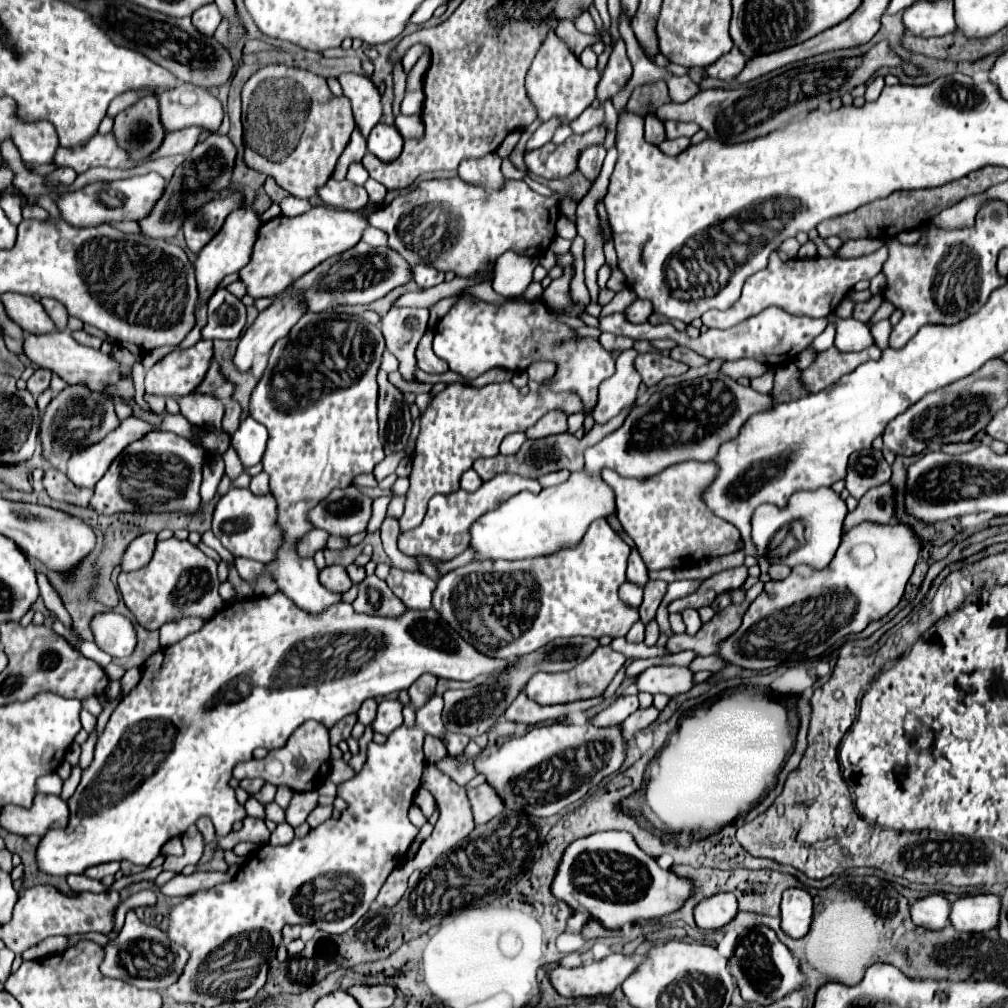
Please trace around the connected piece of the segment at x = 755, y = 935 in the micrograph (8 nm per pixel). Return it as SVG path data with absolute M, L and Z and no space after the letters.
M770 927L746 929L744 935L740 935L736 941L728 967L738 983L742 999L758 1005L770 1005L786 997L788 993L796 991L804 981L798 961L792 957L790 949L776 937L776 933Z

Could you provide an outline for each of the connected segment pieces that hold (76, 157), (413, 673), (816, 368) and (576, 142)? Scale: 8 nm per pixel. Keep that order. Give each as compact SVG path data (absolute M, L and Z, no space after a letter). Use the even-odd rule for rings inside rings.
M96 133L94 139L88 139L88 143L84 143L84 147L60 147L52 163L56 167L72 167L76 173L84 173L90 167L120 167L126 163L126 159L128 153L116 147L116 139L112 139L112 133Z
M276 591L270 597L258 597L258 599L250 597L250 599L244 599L242 603L226 605L200 631L188 635L184 641L178 641L170 647L158 649L140 665L140 683L136 683L136 687L114 709L110 721L104 727L104 733L98 737L94 759L88 765L88 769L82 771L82 781L80 781L78 789L74 791L74 795L70 797L68 827L48 831L48 835L44 835L44 839L38 847L38 855L36 855L38 867L50 875L84 873L88 867L108 863L108 861L130 861L130 863L148 867L160 855L160 849L168 839L184 835L184 831L190 825L194 825L202 815L208 815L212 819L218 837L226 837L232 831L232 825L246 817L246 809L244 809L244 805L240 805L236 801L234 789L228 787L228 779L232 777L234 765L240 761L248 761L256 747L268 747L268 749L282 747L288 741L288 737L292 735L292 731L298 729L308 719L316 719L318 723L332 727L344 715L356 713L360 709L362 701L366 701L370 697L378 697L378 695L384 697L384 695L400 691L400 689L408 689L424 673L432 673L432 675L444 677L444 679L470 681L476 675L494 675L496 671L504 669L506 665L508 665L506 659L492 659L492 657L478 653L456 631L452 631L452 627L448 627L448 623L444 623L444 619L440 619L436 609L428 609L428 611L408 611L406 609L406 613L400 615L400 619L382 619L376 615L356 613L350 603L338 603L336 607L328 607L328 611L324 611L324 615L308 615L280 591Z
M876 345L862 351L852 351L852 353L844 353L836 347L830 347L826 351L820 351L812 361L812 365L802 371L802 381L812 393L818 393L838 383L842 375L852 373L858 365L870 359L878 359L880 353L882 351Z
M600 125L584 135L572 135L566 143L560 145L546 143L536 151L528 151L524 157L528 171L546 179L568 177L570 173L576 171L578 157L582 155L582 151L592 145L602 145L604 137L606 137L606 127Z

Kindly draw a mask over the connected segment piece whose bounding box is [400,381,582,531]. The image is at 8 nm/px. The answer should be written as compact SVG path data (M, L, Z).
M510 381L490 383L482 389L464 387L460 383L448 385L436 397L432 397L428 409L420 417L420 433L416 451L412 455L410 489L406 499L406 511L400 517L400 529L414 529L426 515L426 507L432 495L452 493L460 487L460 477L480 457L494 457L502 439L516 431L532 427L546 411L562 409L564 413L582 411L582 401L574 393L552 393L542 385L542 395L522 395Z

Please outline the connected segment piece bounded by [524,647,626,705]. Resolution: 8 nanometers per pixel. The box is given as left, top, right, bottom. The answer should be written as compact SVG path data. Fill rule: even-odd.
M598 647L590 659L584 659L584 663L578 663L578 667L574 671L562 671L562 673L536 673L528 685L526 685L526 693L530 699L534 699L540 705L558 705L558 703L572 703L572 701L580 701L580 699L592 699L602 695L602 691L610 685L610 681L614 679L614 675L620 671L620 667L624 665L626 657L610 647Z

